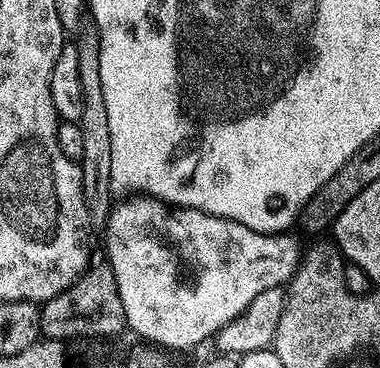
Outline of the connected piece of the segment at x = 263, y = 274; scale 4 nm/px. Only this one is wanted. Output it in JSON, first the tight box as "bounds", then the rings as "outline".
{"bounds":[105,195,301,349],"outline":[[[127,195],[123,202],[116,204],[108,215],[105,228],[107,228],[107,253],[105,260],[111,265],[113,279],[117,279],[117,292],[121,295],[121,307],[125,307],[125,319],[127,320],[127,329],[135,332],[137,336],[144,337],[147,341],[153,341],[157,345],[164,345],[167,349],[191,349],[194,345],[199,345],[202,341],[210,342],[218,331],[229,319],[235,319],[269,287],[283,287],[290,281],[295,268],[299,265],[301,256],[301,245],[293,238],[287,237],[286,232],[281,233],[258,233],[233,219],[225,219],[217,215],[209,215],[200,209],[180,209],[172,207],[166,201],[160,201],[159,198],[150,195]]]}

